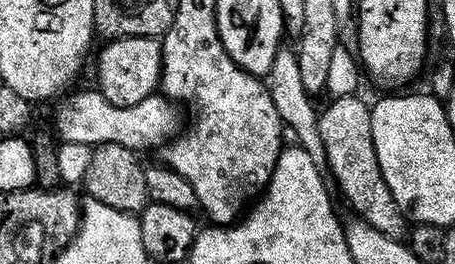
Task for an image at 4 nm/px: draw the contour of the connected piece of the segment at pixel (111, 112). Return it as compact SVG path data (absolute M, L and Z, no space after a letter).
M90 88L80 91L67 102L61 102L57 103L58 111L54 114L53 133L62 142L75 142L91 148L100 144L124 144L124 148L142 152L142 149L150 150L153 146L161 147L175 133L175 107L162 96L148 97L128 108L116 108L116 104L108 104L108 100L104 100L100 91Z

